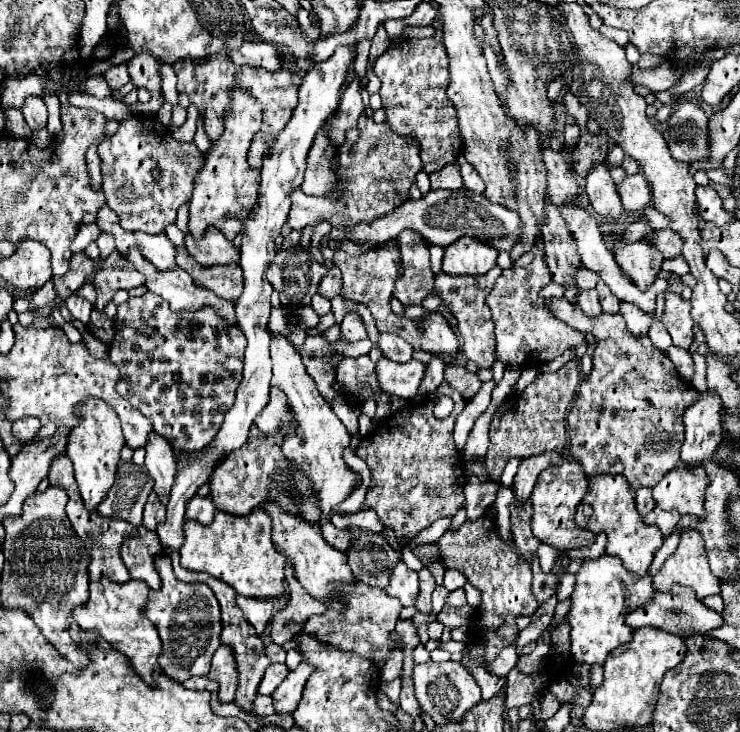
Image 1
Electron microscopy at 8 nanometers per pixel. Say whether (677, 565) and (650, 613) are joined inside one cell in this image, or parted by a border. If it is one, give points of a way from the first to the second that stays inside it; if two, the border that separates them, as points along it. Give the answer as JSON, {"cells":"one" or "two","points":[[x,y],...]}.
{"cells":"two","points":[[656,591],[671,591],[674,585],[678,585],[678,587],[693,589],[697,598],[703,601]]}

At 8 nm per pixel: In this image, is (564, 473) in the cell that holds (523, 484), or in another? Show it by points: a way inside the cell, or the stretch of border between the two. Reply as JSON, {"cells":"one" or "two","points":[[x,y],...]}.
{"cells":"two","points":[[530,501],[530,495],[539,474],[543,470],[548,469],[549,466],[559,466],[563,462],[564,455]]}

